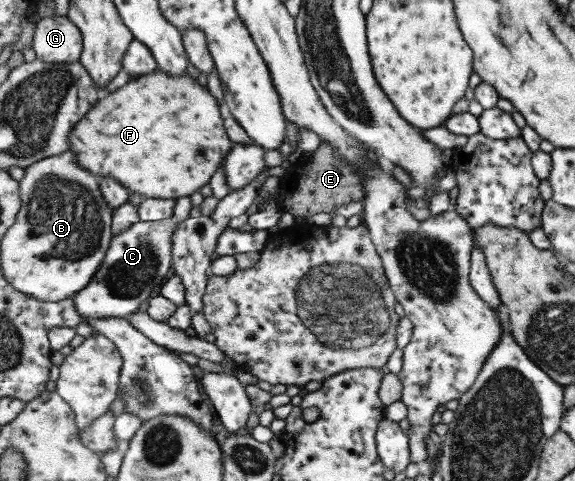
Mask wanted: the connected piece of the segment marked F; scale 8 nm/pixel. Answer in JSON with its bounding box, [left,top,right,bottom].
[71,69,234,200]

